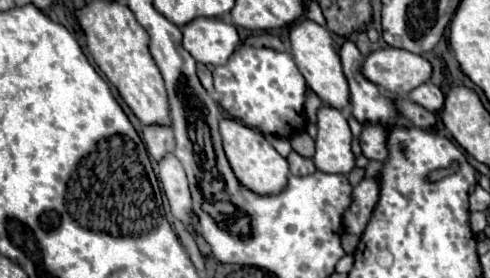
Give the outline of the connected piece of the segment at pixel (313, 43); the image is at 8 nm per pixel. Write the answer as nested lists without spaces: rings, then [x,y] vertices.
[[[300,19],[296,23],[292,23],[290,31],[288,31],[288,39],[290,39],[290,53],[292,59],[296,63],[296,67],[300,69],[300,73],[304,75],[306,83],[310,85],[310,89],[326,103],[332,105],[336,109],[344,109],[350,105],[350,97],[348,97],[348,83],[346,77],[342,73],[342,65],[340,65],[340,49],[332,39],[332,33],[322,27],[316,25],[312,19]]]

